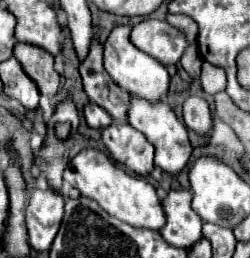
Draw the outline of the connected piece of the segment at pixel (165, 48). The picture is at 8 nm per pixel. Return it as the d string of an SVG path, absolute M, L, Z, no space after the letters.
M152 18L142 20L132 28L130 40L136 48L150 54L164 66L178 64L188 46L188 40L182 30L170 26L168 22L160 22Z

